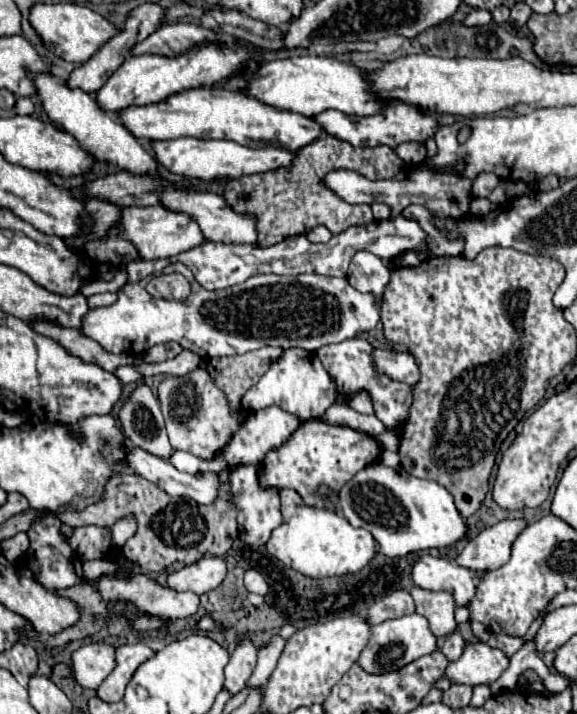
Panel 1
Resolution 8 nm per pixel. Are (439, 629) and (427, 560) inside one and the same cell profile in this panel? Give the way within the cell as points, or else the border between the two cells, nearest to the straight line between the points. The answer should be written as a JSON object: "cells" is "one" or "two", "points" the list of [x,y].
{"cells":"two","points":[[414,585],[421,587],[426,591],[450,593],[450,595],[453,595],[454,603],[457,608]]}

